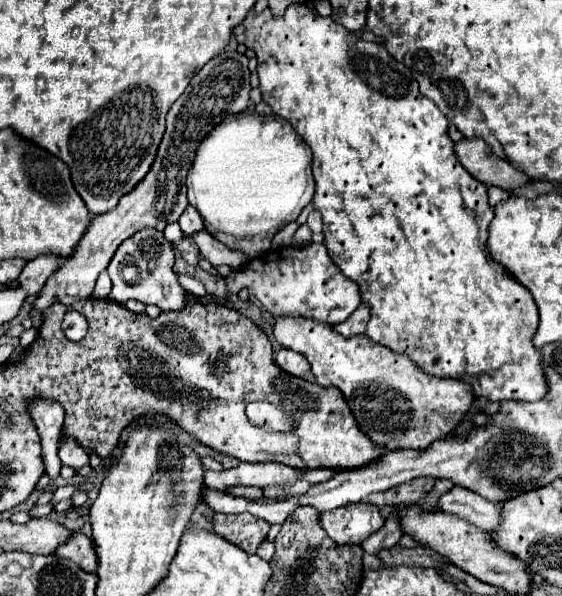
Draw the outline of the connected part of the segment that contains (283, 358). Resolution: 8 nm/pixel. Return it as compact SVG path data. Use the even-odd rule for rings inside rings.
M281 349L277 355L275 355L275 363L289 375L293 377L299 377L299 379L305 379L305 381L315 381L315 375L311 373L311 367L309 367L309 361L301 355L301 353L295 353L295 351L289 351L289 349Z

